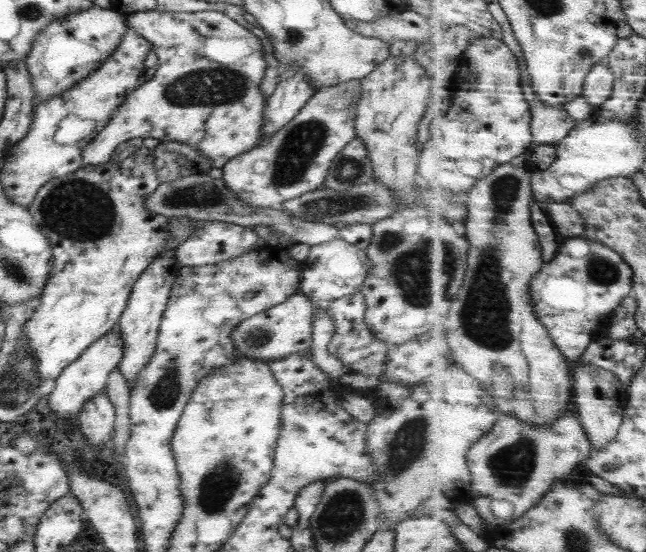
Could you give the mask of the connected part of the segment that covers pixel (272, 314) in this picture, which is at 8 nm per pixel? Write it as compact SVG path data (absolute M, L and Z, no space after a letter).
M298 292L290 295L282 304L242 320L238 328L234 328L232 332L236 357L246 356L268 363L309 348L312 344L312 324L316 305L315 301Z

